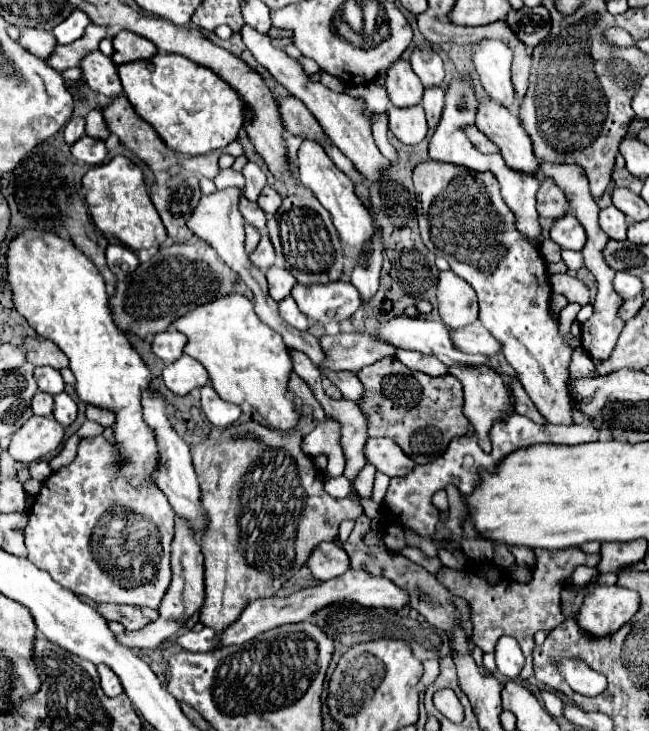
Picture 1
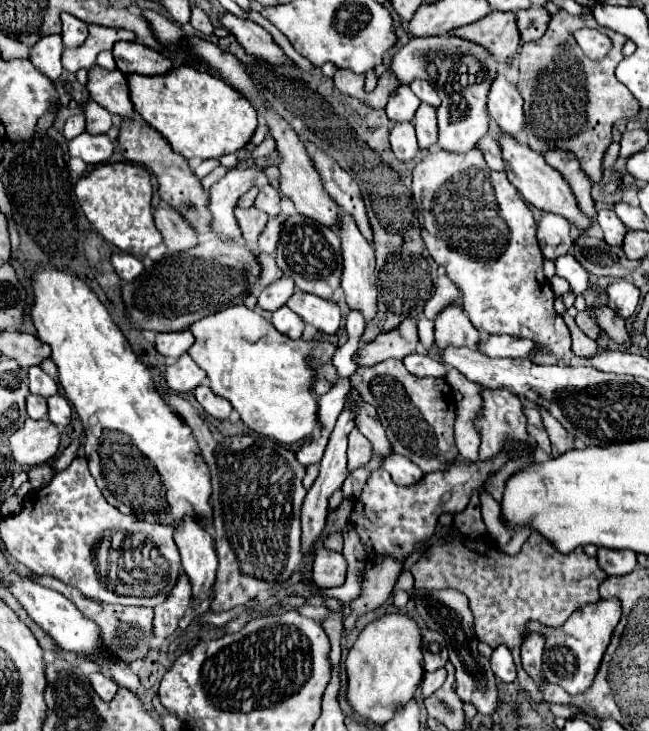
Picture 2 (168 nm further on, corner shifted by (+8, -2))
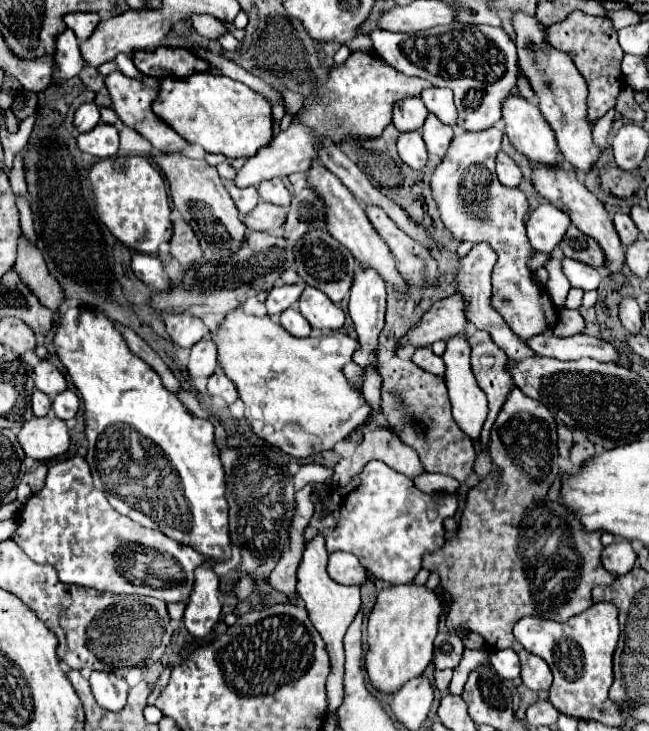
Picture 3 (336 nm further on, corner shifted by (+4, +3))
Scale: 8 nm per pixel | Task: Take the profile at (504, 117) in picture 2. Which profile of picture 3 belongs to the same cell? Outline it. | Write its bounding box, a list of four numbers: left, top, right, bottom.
[502,94,558,164]

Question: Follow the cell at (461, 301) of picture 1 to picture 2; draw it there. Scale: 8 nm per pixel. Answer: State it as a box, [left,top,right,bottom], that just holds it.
[436,305,480,353]

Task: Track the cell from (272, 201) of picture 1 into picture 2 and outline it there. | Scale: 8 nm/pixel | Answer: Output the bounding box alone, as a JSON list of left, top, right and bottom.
[254,183,280,217]

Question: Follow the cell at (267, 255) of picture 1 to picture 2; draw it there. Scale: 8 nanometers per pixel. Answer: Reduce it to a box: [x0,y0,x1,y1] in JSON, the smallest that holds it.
[258,215,284,253]

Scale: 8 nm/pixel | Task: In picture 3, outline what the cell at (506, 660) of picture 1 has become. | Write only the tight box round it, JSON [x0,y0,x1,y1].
[490,650,520,680]

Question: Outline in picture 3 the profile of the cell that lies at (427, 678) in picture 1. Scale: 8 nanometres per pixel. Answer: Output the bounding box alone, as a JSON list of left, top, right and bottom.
[434,670,452,694]

